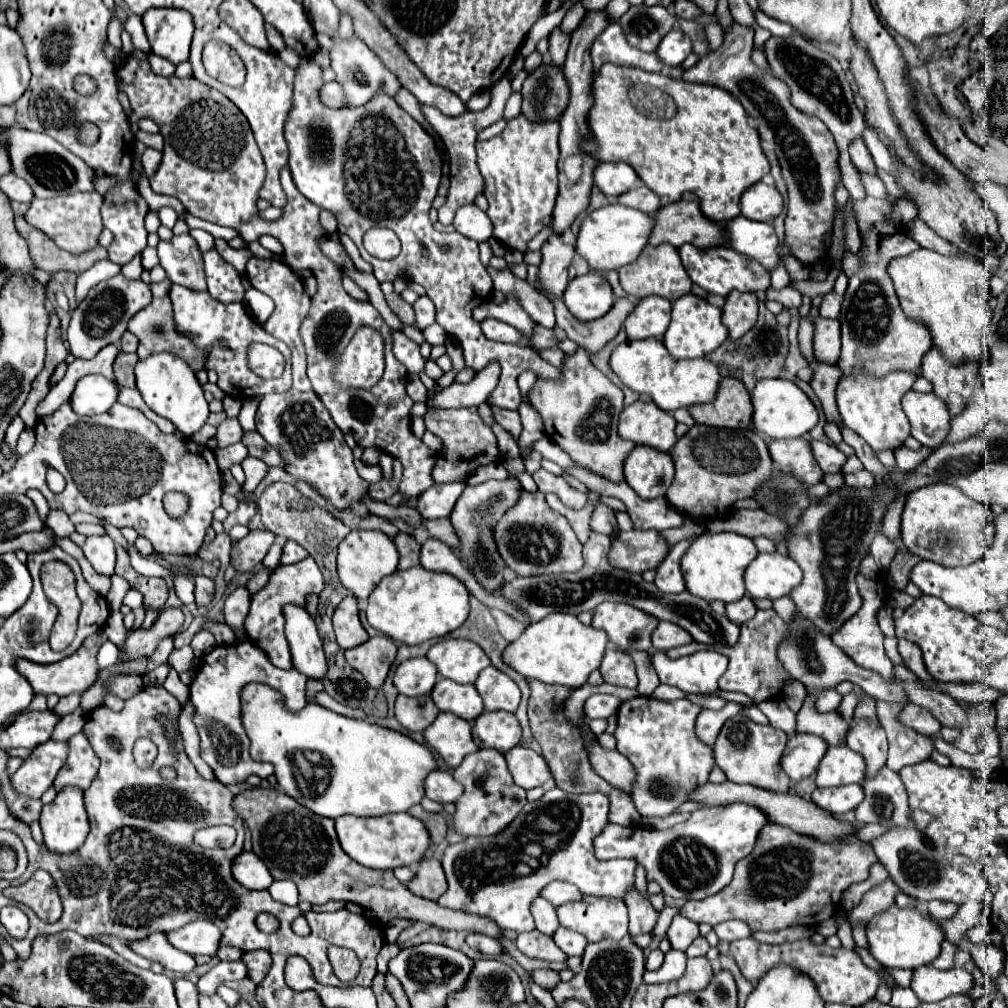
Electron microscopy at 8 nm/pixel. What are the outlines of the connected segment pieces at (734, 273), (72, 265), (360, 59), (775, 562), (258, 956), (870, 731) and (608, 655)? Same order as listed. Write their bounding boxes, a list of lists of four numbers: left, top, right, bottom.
[[679,244,771,296],[15,216,107,274],[331,36,401,106],[745,554,801,600],[241,950,271,985],[845,718,887,776],[599,648,637,688]]

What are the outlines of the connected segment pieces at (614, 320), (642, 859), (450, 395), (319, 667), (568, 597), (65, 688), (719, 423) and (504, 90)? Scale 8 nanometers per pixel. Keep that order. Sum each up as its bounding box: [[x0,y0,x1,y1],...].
[[553,298,633,354],[593,802,769,900],[429,364,499,408],[283,604,327,680],[501,534,739,644],[17,632,107,696],[689,378,753,430],[421,76,513,226]]

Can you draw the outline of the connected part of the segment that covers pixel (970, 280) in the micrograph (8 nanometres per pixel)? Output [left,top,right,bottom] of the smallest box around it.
[889,248,991,366]

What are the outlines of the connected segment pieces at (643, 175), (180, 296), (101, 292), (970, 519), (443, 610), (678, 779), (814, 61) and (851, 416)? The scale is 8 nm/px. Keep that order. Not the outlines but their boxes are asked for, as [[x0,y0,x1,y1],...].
[[587,64,769,222],[171,284,291,398],[67,274,151,358],[901,484,995,566],[365,566,469,646],[617,696,715,816],[765,34,865,200],[837,372,917,452]]

